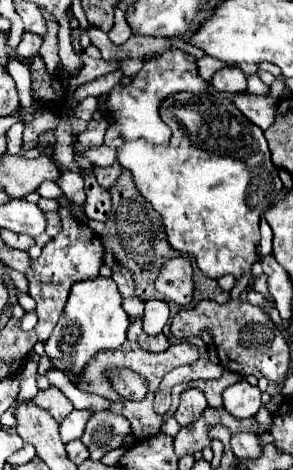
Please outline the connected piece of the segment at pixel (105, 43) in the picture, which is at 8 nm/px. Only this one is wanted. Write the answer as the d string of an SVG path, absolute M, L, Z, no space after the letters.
M90 29L88 31L88 37L90 41L100 49L102 53L102 59L110 61L110 59L118 59L118 69L122 69L122 75L124 77L130 77L130 75L136 75L144 61L142 57L144 55L150 55L150 53L162 53L164 49L168 47L180 47L196 57L202 57L204 51L200 51L198 47L192 47L188 45L186 41L182 39L176 39L176 41L166 41L166 39L156 39L156 37L142 37L142 35L132 35L126 43L122 45L114 45L108 35L100 29Z

